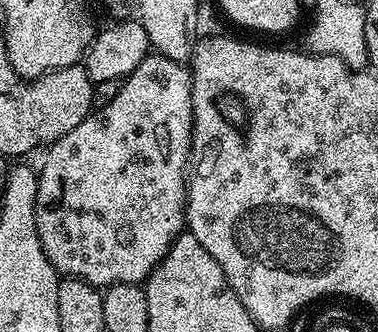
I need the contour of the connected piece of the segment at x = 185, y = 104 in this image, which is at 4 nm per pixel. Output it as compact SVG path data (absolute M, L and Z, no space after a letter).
M148 53L133 69L133 73L123 80L121 93L105 105L103 111L92 110L91 114L81 121L81 125L69 129L65 137L46 148L47 156L43 159L43 168L38 168L39 184L35 198L35 224L41 245L49 257L49 261L59 272L60 276L80 279L92 283L97 288L106 289L114 283L142 284L152 269L166 257L173 241L185 227L187 218L187 177L186 170L189 166L191 154L191 126L193 125L193 101L191 100L191 73L184 64L173 61L169 57L158 53Z

